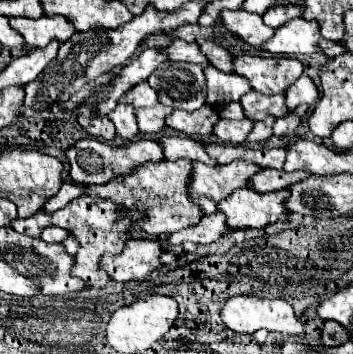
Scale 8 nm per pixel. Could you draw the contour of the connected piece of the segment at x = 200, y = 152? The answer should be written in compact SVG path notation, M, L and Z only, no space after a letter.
M170 136L170 138L160 138L158 140L164 148L164 154L168 160L194 160L194 162L204 162L208 166L218 166L218 162L212 162L208 158L204 144L192 140L192 138L182 138L182 136Z

